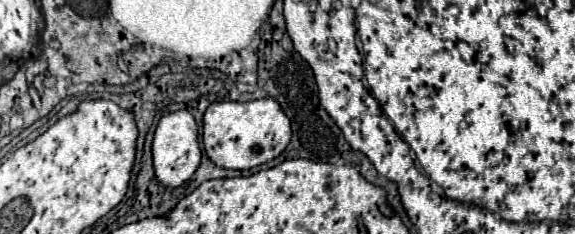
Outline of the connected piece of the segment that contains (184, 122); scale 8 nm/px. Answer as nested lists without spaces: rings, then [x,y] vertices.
[[[174,111],[162,115],[158,121],[154,141],[152,141],[152,157],[154,157],[154,173],[156,179],[164,185],[182,185],[184,183],[184,167],[198,167],[200,165],[200,147],[198,147],[198,125],[194,117],[184,111]]]

